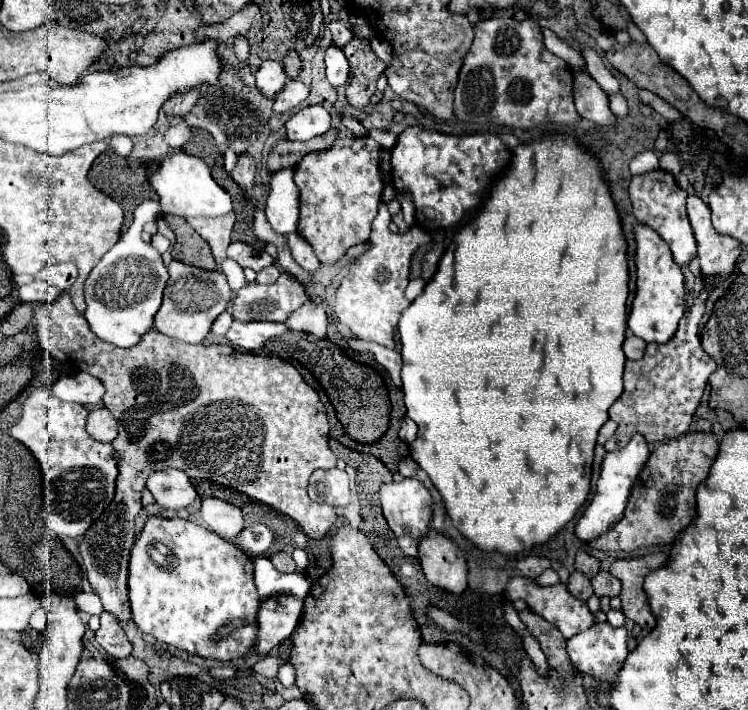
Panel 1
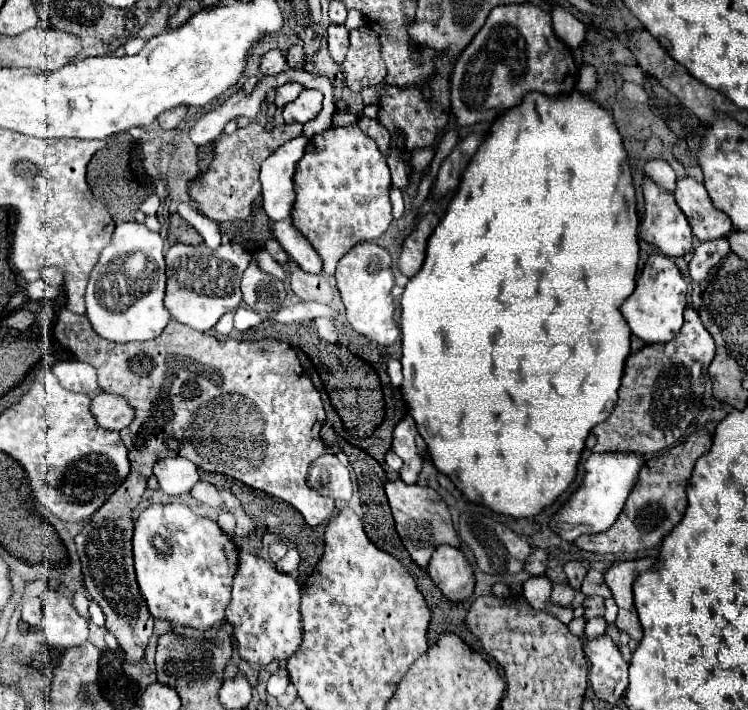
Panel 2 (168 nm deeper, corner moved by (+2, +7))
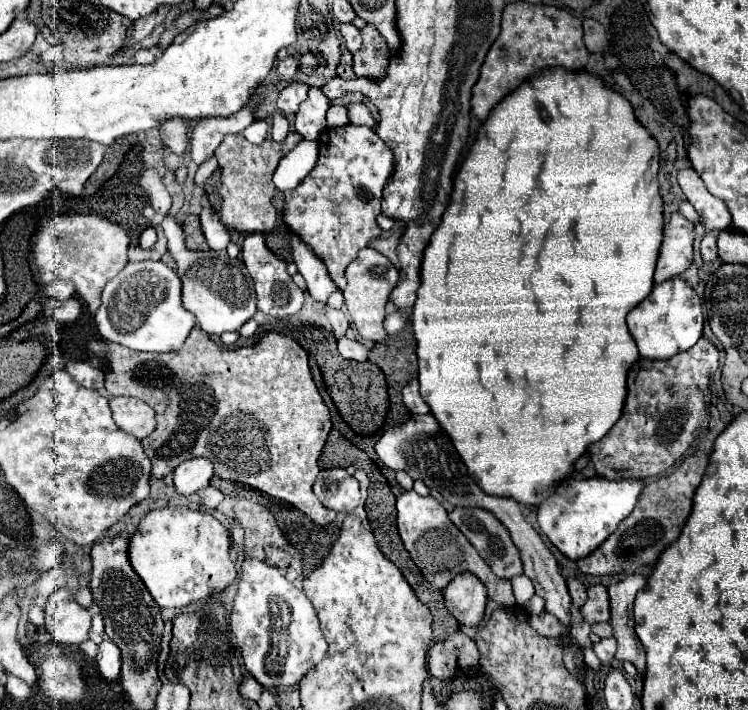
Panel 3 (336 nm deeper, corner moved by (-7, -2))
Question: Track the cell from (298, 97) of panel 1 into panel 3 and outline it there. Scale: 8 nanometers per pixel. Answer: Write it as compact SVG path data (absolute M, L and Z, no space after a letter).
M292 81L290 85L286 85L280 95L278 95L278 109L284 113L284 115L294 115L300 107L302 101L306 101L308 97L308 85L306 83L300 83L300 81Z

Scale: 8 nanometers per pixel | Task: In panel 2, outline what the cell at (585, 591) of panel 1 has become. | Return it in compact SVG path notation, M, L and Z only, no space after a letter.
M553 584L551 600L555 604L561 604L561 606L573 606L573 608L577 608L585 600L585 594L581 590L569 588L569 584Z

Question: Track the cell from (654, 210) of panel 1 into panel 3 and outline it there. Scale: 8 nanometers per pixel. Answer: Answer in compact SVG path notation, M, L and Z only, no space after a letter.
M672 213L664 229L664 243L660 247L660 257L654 273L656 283L678 277L692 265L694 253L692 243L694 243L694 225L680 213Z

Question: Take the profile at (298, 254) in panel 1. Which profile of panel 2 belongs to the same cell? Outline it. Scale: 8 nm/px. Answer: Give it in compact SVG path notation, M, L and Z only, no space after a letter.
M291 220L275 222L273 232L275 232L277 242L283 246L283 250L305 272L313 272L313 274L321 272L321 256L317 256L317 250L309 244L309 240L305 240L305 236L301 236L301 232L297 232L297 228L293 228Z

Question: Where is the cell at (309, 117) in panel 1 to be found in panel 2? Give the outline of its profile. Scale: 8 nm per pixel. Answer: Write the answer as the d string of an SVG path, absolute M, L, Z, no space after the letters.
M303 90L295 102L283 108L283 118L287 124L293 122L307 124L321 112L321 104L323 104L323 94L319 90Z

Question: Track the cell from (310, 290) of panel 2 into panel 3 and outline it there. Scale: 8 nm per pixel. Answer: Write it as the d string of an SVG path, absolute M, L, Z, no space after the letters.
M328 309L328 319L332 323L334 337L336 339L343 337L349 327L349 322L342 311L336 311L336 309Z

